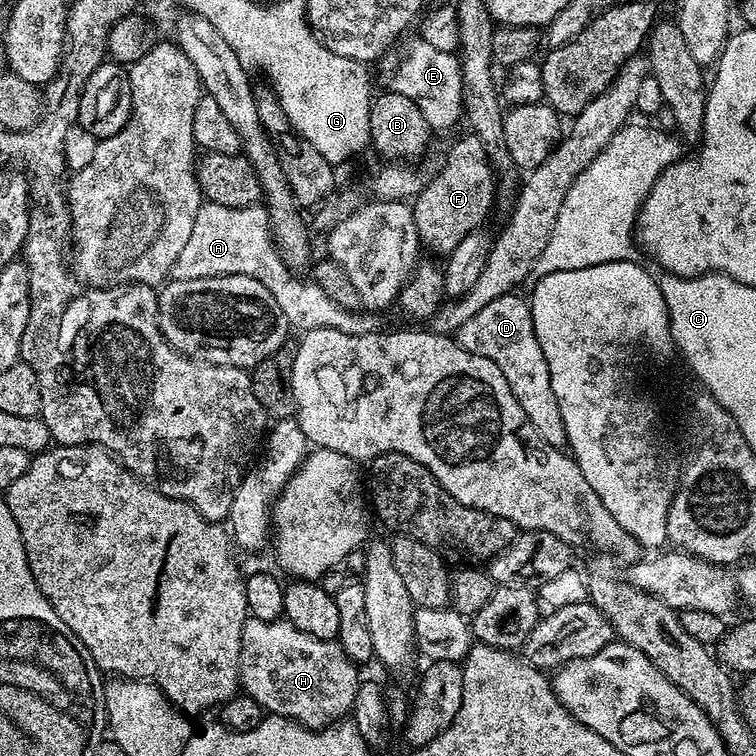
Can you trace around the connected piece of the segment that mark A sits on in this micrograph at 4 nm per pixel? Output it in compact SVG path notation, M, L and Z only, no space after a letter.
M207 202L201 203L200 209L198 210L198 218L194 218L194 230L190 230L190 242L186 242L186 247L182 249L182 254L178 254L178 262L174 262L172 271L170 273L171 279L173 280L197 280L203 276L249 276L254 278L258 282L262 282L262 286L266 286L266 290L270 290L270 294L274 298L274 302L279 306L281 314L284 319L288 321L289 325L293 329L300 328L304 332L309 332L315 328L337 328L342 330L346 334L370 334L371 332L377 331L378 324L371 311L361 310L358 312L351 312L338 306L336 302L333 302L331 298L326 298L326 290L322 290L320 285L315 282L307 282L303 284L300 280L295 280L293 269L288 267L288 263L285 262L280 256L279 250L276 248L276 241L272 238L272 227L268 225L268 210L267 207L261 206L259 203L252 204L249 208L235 208L234 206L218 206L217 204L209 204Z

